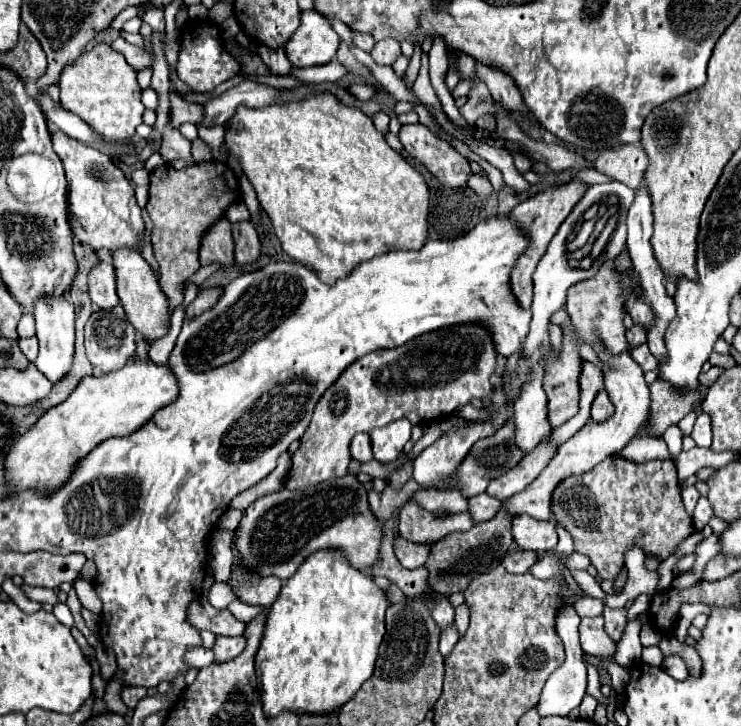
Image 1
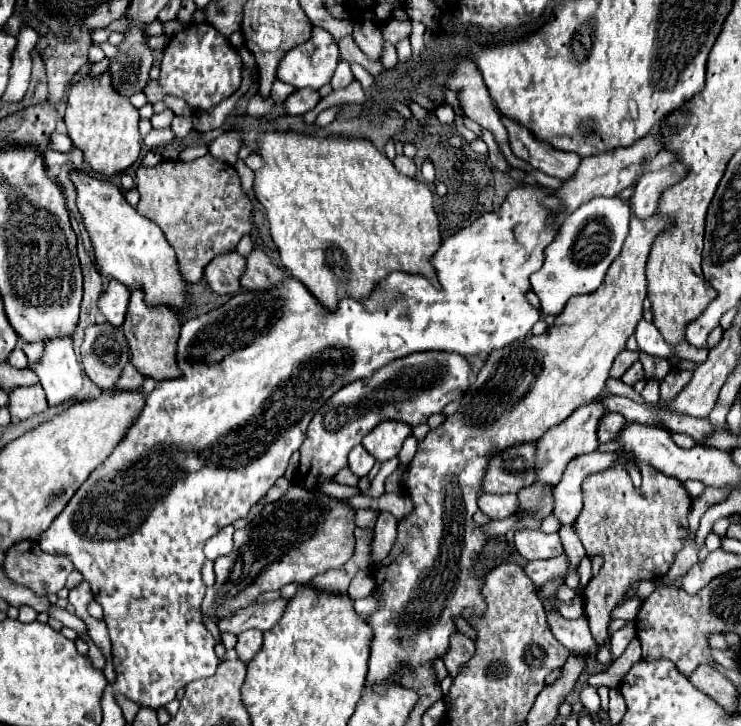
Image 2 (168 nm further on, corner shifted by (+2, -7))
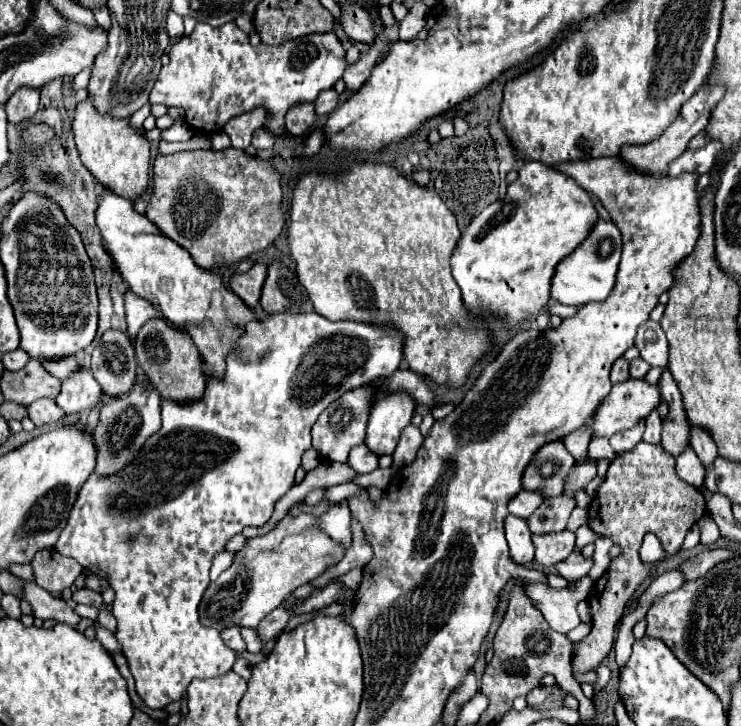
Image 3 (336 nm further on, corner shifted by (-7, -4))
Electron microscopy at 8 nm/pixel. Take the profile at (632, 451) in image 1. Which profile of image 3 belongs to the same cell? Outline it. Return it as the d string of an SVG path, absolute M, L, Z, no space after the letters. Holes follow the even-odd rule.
M576 429L570 435L564 437L564 445L566 449L572 453L572 457L576 461L586 461L588 459L588 443L590 443L592 435L588 433L588 429Z

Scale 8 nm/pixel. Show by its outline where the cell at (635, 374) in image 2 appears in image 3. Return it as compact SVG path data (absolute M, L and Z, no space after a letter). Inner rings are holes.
M644 359L630 361L630 377L634 377L634 379L644 379L648 369L650 369L650 365Z

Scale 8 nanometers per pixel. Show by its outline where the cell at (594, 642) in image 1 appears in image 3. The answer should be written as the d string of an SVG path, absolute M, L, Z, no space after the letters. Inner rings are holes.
M582 577L582 579L576 579L574 587L570 589L558 591L546 585L528 585L526 593L534 601L534 605L542 611L550 627L566 635L568 631L580 625L577 604L588 598L590 589L592 589L592 579Z

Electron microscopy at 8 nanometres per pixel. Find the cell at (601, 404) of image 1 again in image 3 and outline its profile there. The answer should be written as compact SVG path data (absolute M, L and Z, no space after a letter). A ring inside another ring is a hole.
M638 421L630 431L614 435L610 439L610 445L616 453L624 453L624 449L632 449L632 445L636 445L636 441L642 441L642 433L644 433L644 421Z

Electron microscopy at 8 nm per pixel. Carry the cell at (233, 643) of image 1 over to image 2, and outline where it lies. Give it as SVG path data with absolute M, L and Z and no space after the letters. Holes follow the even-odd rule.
M255 628L255 630L247 630L247 632L239 634L239 642L237 642L235 650L239 652L241 660L247 664L261 650L261 644L263 644L263 632Z

